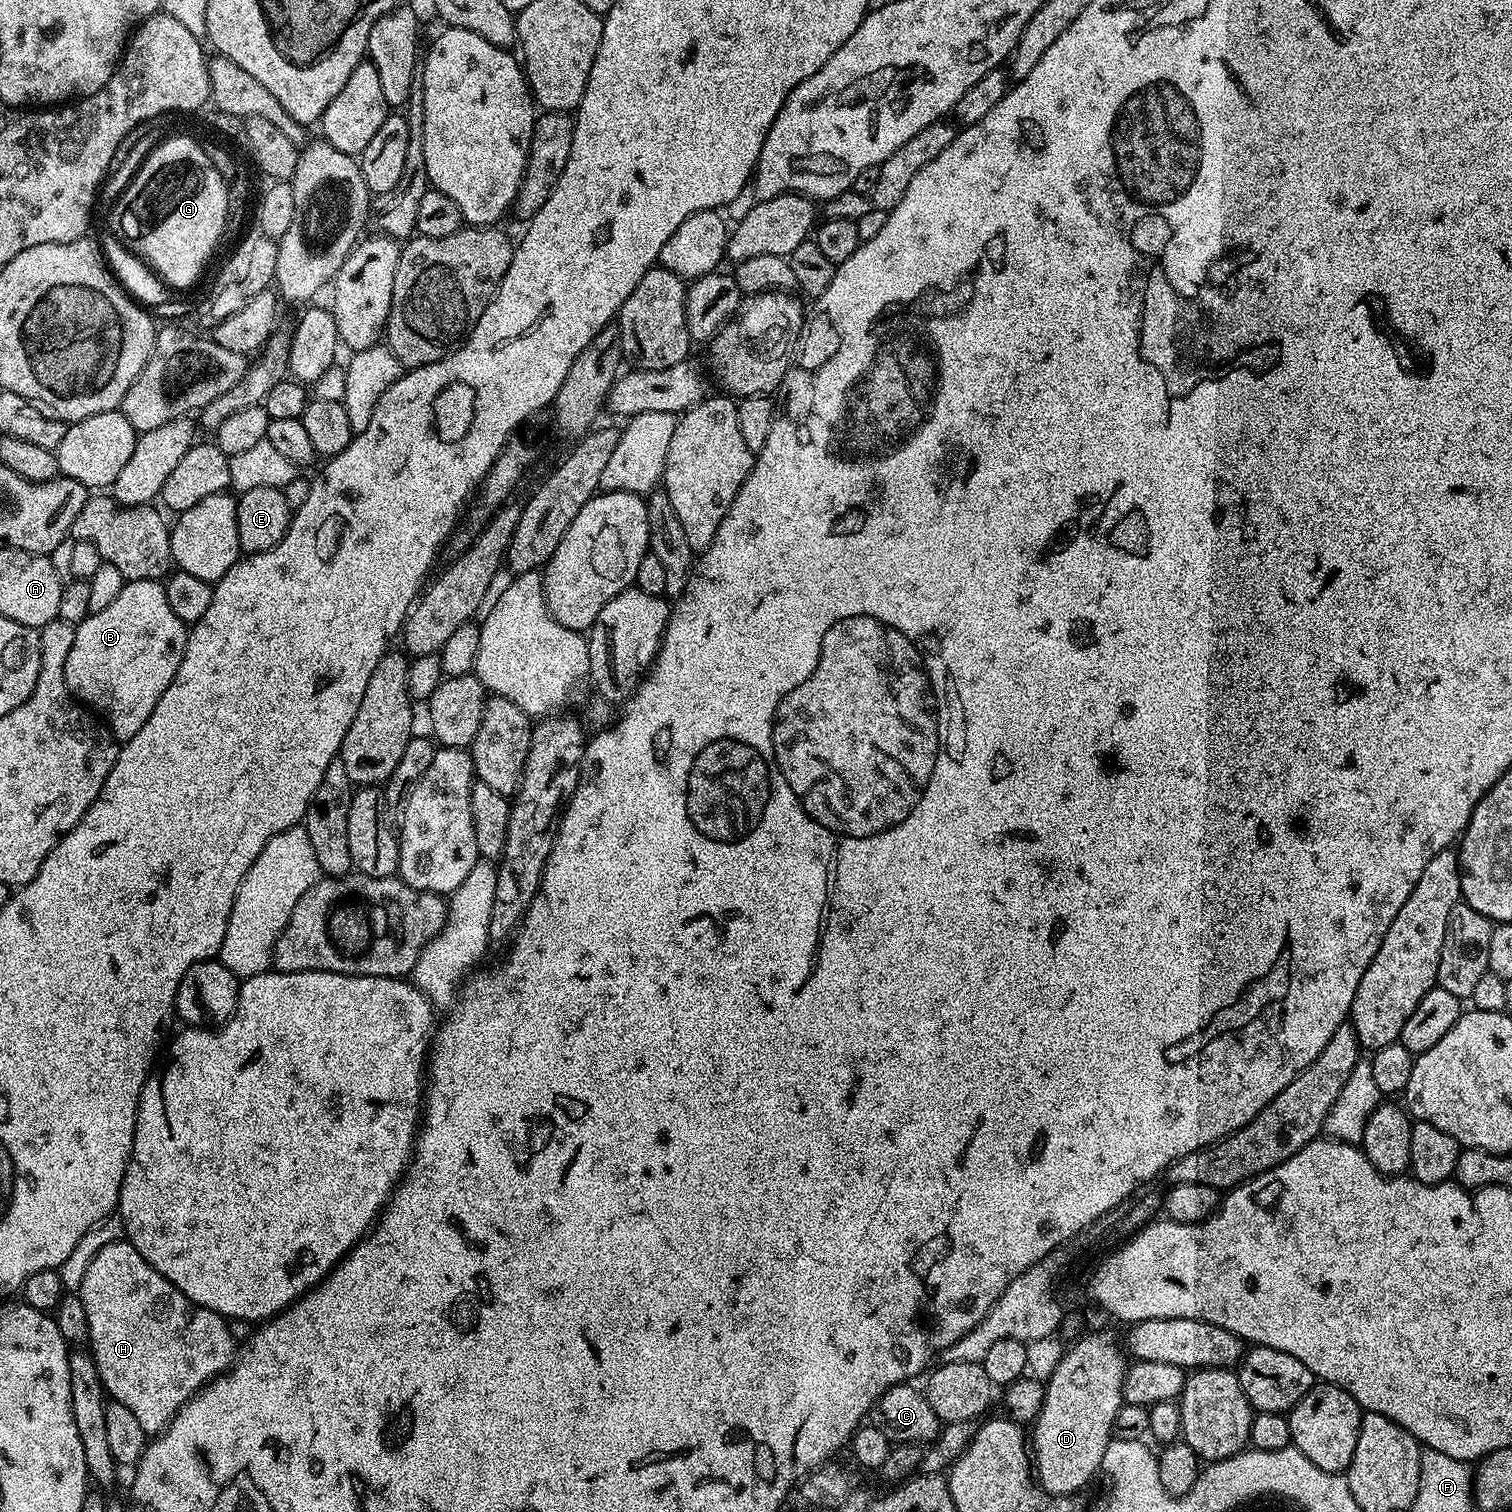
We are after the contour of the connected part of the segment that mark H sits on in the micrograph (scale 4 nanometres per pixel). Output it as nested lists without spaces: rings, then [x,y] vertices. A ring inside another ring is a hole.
[[[121,1238],[110,1242],[110,1246],[102,1246],[102,1250],[98,1250],[98,1254],[94,1254],[94,1258],[86,1266],[86,1274],[80,1283],[78,1295],[82,1298],[82,1306],[86,1306],[90,1351],[94,1362],[98,1366],[100,1381],[104,1383],[104,1391],[111,1399],[116,1400],[122,1406],[127,1406],[136,1415],[136,1419],[142,1425],[144,1432],[149,1434],[163,1432],[168,1423],[180,1413],[180,1407],[187,1400],[192,1399],[204,1385],[227,1372],[237,1359],[238,1347],[236,1348],[236,1340],[232,1337],[231,1330],[228,1329],[230,1327],[229,1321],[225,1317],[219,1316],[214,1310],[197,1308],[196,1305],[189,1302],[170,1281],[162,1278],[162,1274],[158,1274],[158,1270],[154,1270],[154,1266],[150,1266],[146,1262],[146,1258],[142,1258],[142,1254],[138,1254],[138,1250],[134,1250],[134,1246],[129,1244],[127,1239]]]

